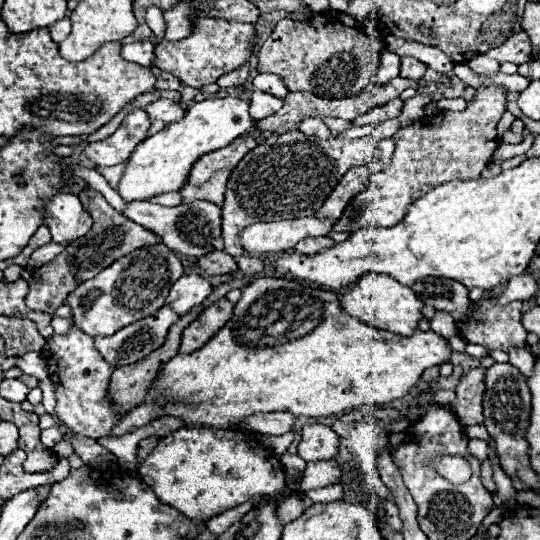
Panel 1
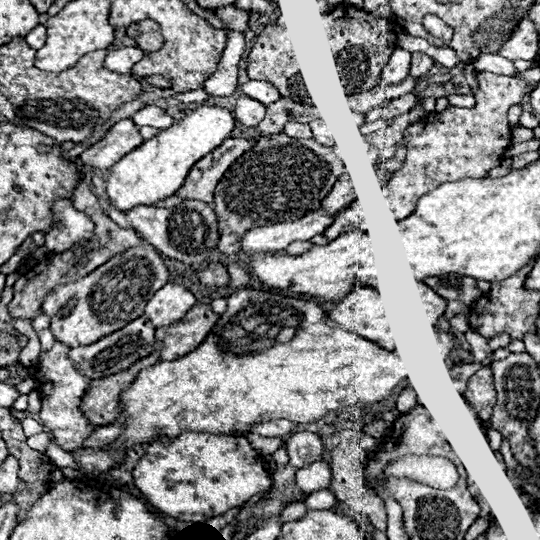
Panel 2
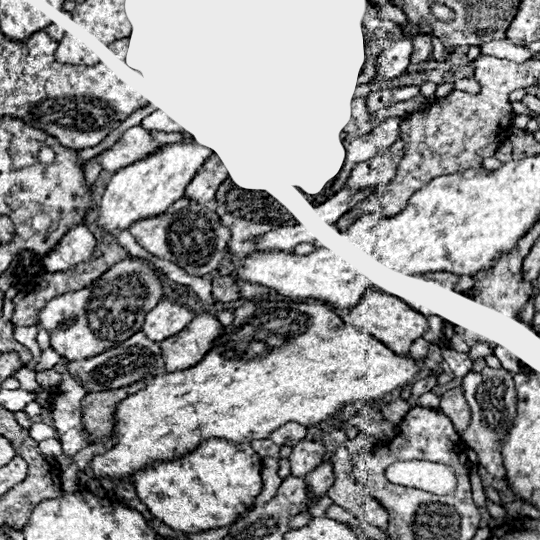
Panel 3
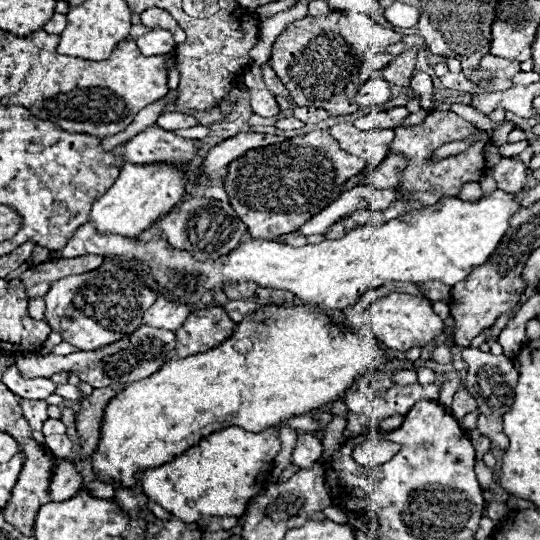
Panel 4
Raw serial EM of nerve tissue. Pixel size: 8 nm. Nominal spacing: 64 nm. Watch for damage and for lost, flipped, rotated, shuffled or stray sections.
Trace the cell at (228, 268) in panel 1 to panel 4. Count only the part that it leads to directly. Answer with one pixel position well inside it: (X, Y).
(237, 291)

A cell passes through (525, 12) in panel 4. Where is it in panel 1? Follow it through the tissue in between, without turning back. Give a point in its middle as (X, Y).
(517, 50)

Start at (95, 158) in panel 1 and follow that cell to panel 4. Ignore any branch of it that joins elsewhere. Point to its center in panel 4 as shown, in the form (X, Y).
(156, 145)

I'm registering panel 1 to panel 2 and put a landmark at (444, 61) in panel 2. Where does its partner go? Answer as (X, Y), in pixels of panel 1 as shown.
(435, 65)

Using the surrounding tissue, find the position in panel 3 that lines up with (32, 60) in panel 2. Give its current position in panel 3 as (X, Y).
(52, 55)

